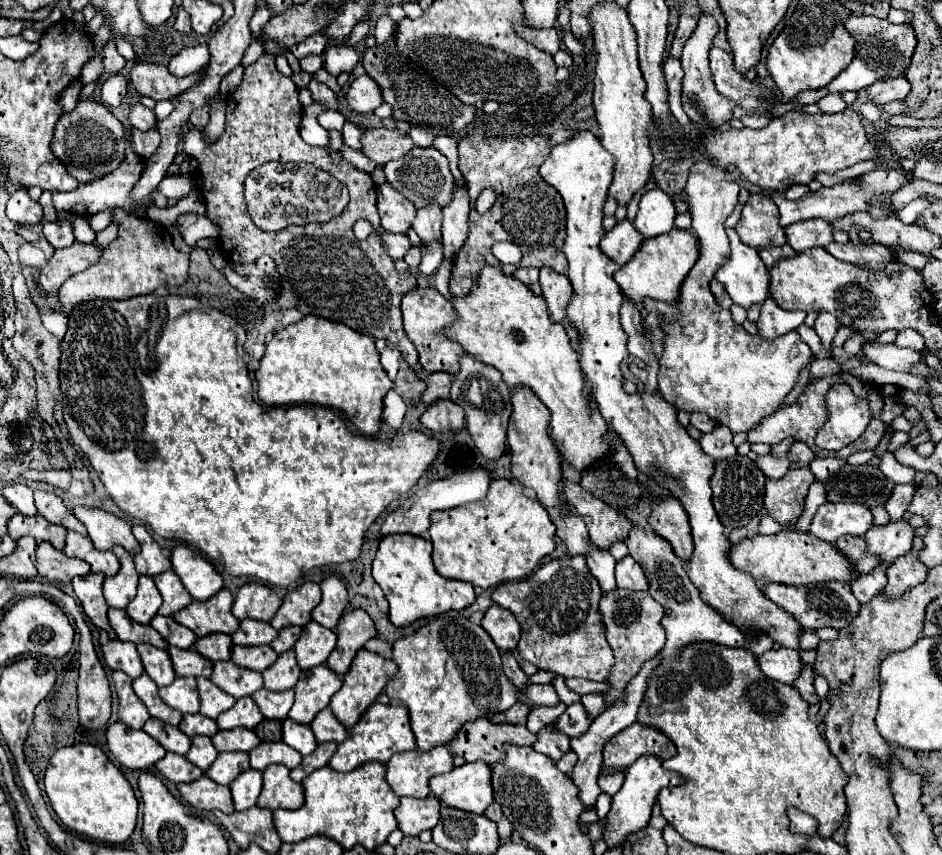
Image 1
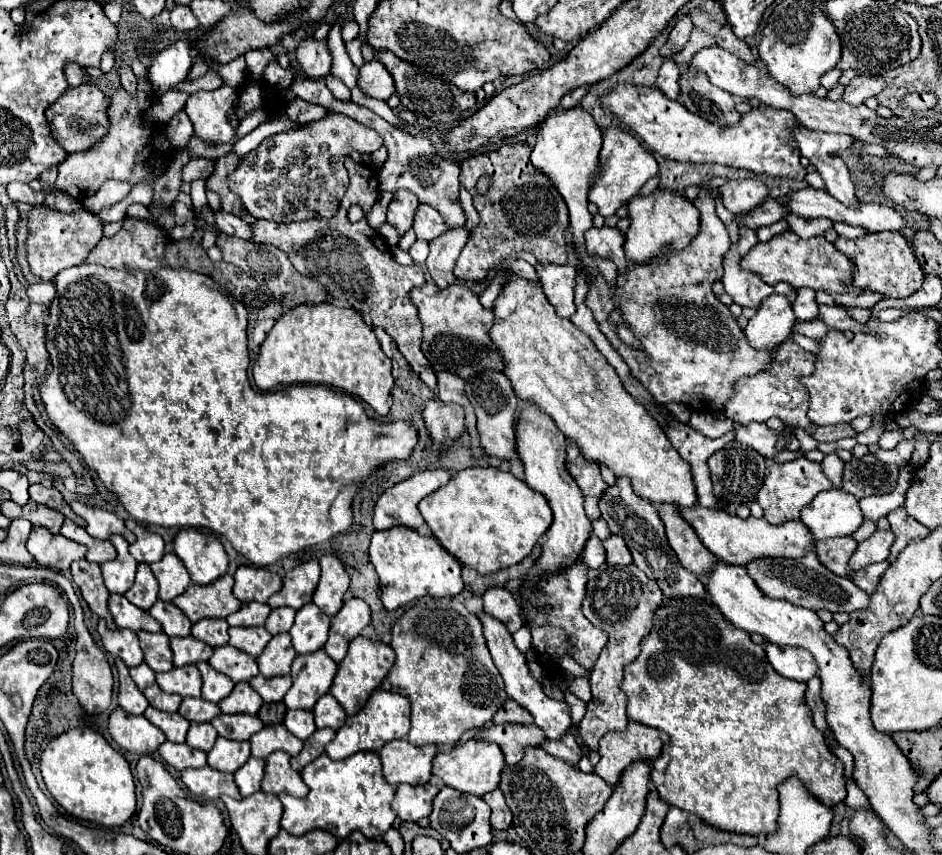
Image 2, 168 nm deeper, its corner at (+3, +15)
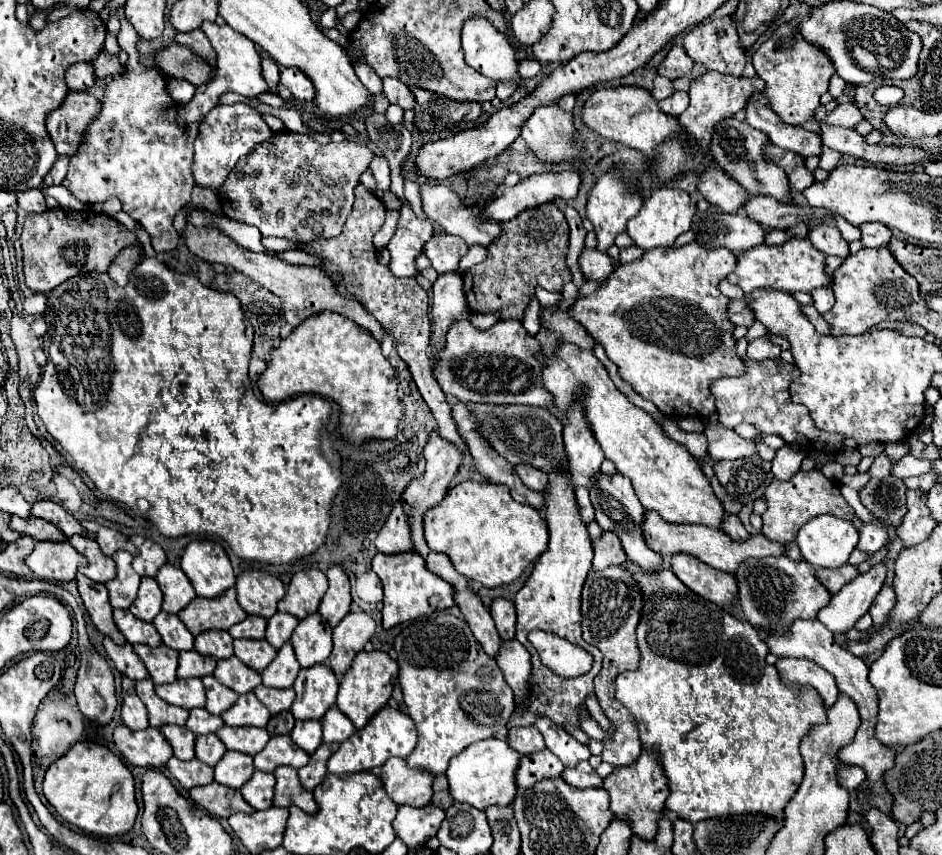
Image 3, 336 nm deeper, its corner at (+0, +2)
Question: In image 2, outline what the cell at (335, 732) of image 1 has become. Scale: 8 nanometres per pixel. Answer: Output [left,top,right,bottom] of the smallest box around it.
[312,693,346,729]

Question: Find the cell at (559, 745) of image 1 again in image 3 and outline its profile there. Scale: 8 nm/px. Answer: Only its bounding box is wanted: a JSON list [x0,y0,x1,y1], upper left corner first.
[561,762,603,788]

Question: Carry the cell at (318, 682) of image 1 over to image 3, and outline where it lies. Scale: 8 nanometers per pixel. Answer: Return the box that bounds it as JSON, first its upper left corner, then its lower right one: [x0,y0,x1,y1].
[291,664,337,720]

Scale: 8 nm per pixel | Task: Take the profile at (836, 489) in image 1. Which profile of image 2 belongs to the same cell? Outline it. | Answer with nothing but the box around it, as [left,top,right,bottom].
[842,453,896,499]

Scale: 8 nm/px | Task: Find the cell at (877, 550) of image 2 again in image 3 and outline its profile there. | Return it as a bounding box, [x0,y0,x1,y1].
[817,564,887,634]

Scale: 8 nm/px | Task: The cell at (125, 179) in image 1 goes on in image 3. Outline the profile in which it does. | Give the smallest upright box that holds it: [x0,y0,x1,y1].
[63,8,199,252]

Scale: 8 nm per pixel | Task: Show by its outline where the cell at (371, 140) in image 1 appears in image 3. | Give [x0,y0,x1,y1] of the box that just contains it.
[217,130,373,242]

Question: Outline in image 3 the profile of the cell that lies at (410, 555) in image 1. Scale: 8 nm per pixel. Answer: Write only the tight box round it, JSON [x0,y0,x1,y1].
[373,552,455,630]

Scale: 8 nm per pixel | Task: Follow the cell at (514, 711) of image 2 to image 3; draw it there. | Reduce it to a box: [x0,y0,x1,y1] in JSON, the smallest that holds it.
[507,726,545,756]

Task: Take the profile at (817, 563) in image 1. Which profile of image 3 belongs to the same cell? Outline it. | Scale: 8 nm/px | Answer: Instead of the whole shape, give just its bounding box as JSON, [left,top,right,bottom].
[643,510,785,574]

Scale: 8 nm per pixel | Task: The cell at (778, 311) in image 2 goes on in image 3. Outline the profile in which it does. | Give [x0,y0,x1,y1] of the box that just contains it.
[747,336,781,360]

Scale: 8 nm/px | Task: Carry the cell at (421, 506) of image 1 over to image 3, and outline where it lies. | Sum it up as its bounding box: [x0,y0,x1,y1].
[375,502,413,554]

